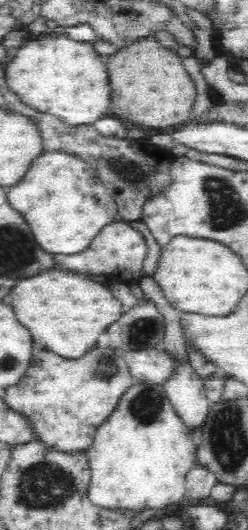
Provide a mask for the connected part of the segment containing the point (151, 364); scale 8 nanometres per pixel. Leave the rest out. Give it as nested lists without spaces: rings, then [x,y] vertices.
[[[160,348],[123,354],[129,372],[135,382],[149,383],[164,387],[173,375],[176,375],[176,363],[173,357]]]

